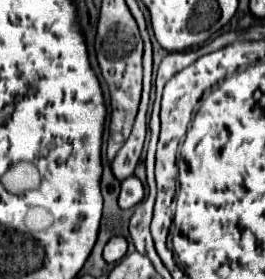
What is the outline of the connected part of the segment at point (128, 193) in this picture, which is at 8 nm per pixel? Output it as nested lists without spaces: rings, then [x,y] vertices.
[[[130,176],[122,182],[122,192],[120,192],[120,208],[134,208],[138,202],[144,198],[144,186],[136,176]]]

